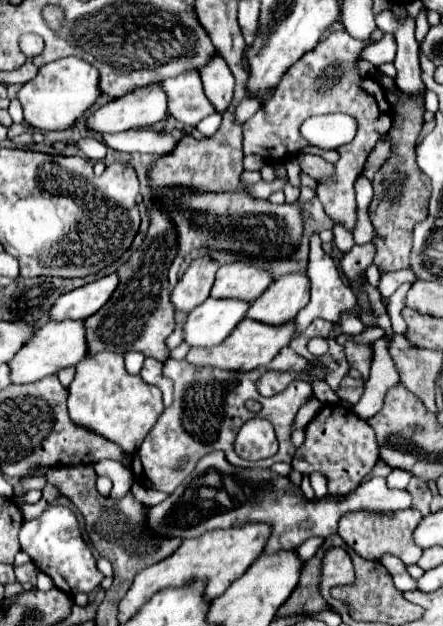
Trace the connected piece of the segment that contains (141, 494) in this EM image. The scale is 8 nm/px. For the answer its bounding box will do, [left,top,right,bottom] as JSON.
[132,484,168,508]

